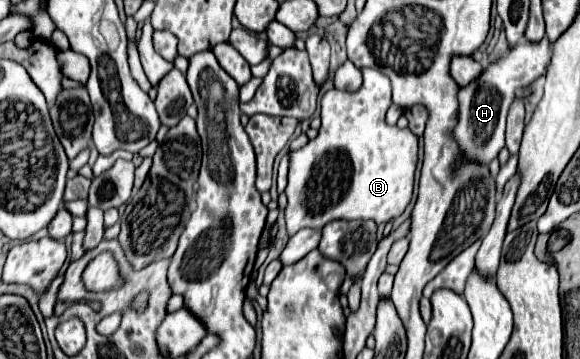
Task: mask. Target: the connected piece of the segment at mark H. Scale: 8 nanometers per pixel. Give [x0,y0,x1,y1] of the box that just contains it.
[455,37,553,163]

